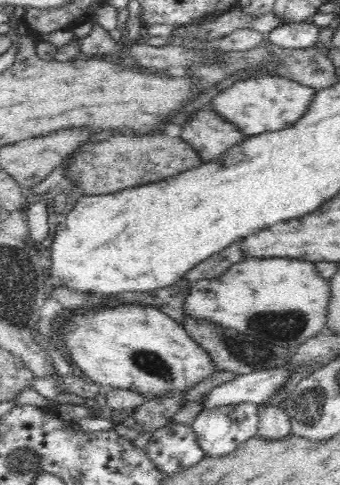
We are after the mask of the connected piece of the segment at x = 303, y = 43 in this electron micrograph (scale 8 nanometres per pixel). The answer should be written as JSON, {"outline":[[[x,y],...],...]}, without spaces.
{"outline":[[[290,21],[267,34],[268,42],[286,49],[306,49],[318,41],[321,27],[313,21]]]}

